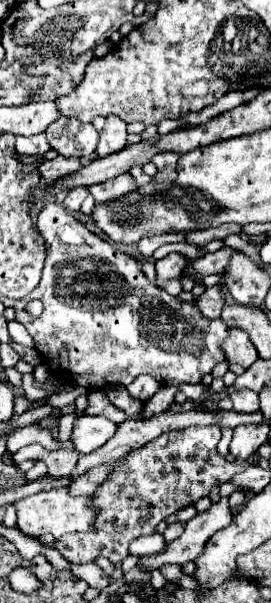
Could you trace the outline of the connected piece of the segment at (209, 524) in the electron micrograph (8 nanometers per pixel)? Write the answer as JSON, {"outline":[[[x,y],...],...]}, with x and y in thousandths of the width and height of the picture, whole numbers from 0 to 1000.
{"outline":[[[819,824],[812,831],[782,834],[775,844],[723,851],[723,857],[708,857],[686,867],[679,884],[649,897],[613,900],[613,914],[598,920],[524,924],[517,934],[531,944],[561,947],[590,944],[613,934],[679,937],[694,930],[716,930],[753,917],[753,904],[768,900],[768,894],[797,881],[841,874],[856,864],[863,864],[863,847],[849,841],[849,828]]]}

